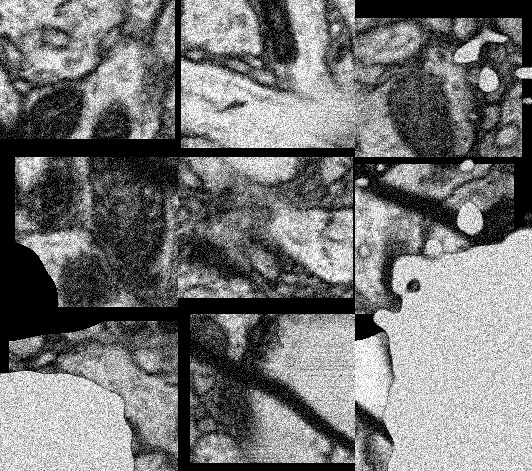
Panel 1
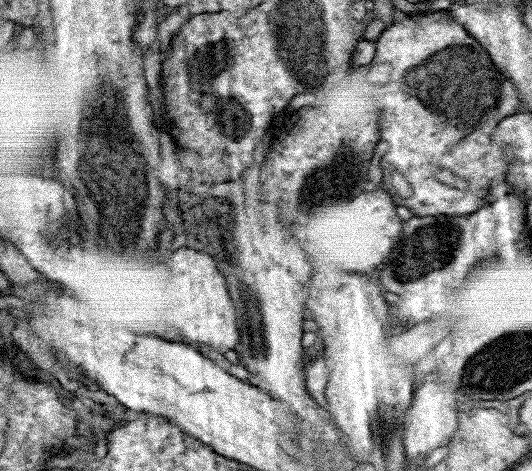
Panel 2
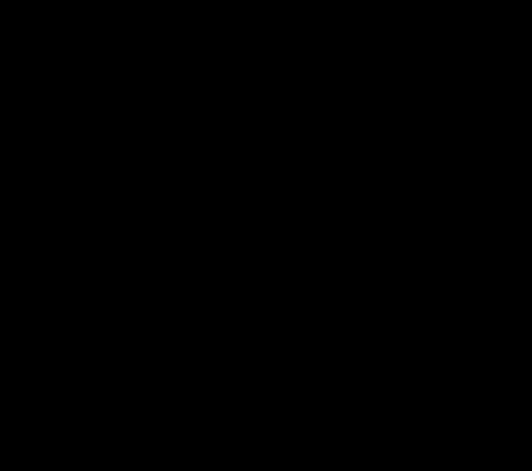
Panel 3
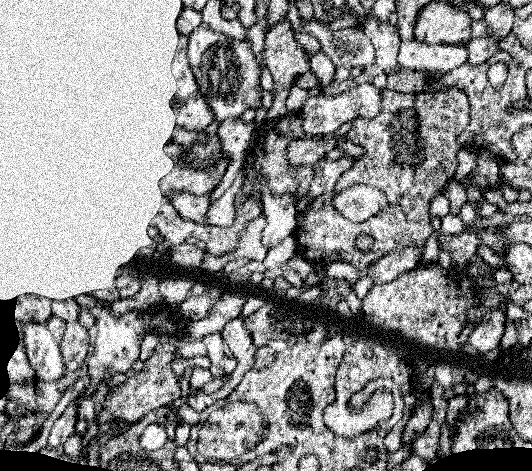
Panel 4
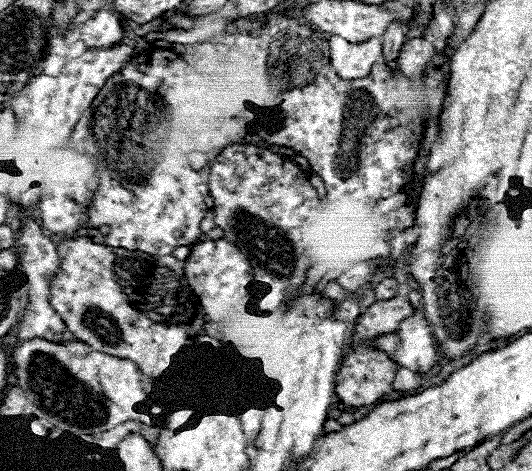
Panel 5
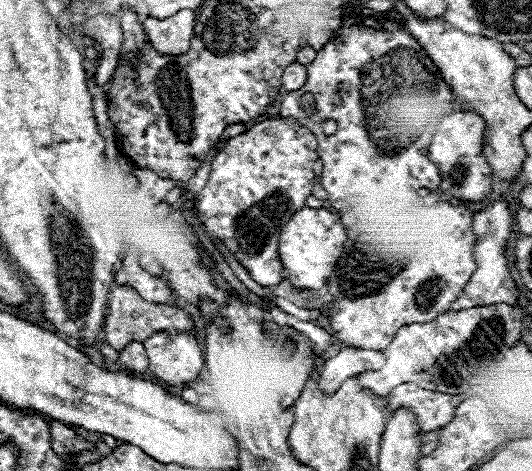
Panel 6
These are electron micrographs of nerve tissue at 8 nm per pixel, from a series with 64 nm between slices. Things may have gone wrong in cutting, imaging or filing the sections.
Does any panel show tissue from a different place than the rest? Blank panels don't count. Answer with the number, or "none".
4

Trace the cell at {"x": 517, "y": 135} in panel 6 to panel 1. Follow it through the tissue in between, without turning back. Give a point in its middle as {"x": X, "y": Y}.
{"x": 148, "y": 400}

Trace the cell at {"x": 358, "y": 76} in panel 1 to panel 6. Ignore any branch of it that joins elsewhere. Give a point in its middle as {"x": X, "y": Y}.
{"x": 170, "y": 36}

